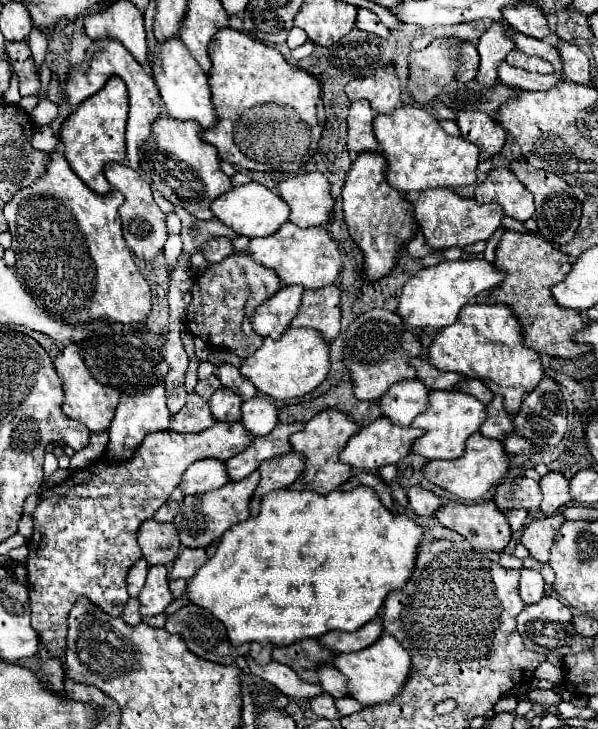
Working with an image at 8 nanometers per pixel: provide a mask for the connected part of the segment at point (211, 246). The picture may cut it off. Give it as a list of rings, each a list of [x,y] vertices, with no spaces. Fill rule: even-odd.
[[[225,236],[221,238],[213,238],[203,246],[203,254],[209,262],[221,262],[223,258],[227,258],[229,254],[233,254],[233,242]]]

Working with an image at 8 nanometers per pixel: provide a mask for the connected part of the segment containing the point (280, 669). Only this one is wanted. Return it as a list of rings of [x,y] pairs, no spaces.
[[[249,654],[245,656],[245,660],[247,660],[249,670],[251,670],[255,676],[259,676],[259,678],[275,684],[275,686],[277,686],[283,694],[287,694],[287,696],[295,696],[295,698],[301,700],[301,698],[313,698],[313,696],[317,696],[317,694],[323,692],[319,684],[307,684],[307,682],[303,682],[303,680],[301,680],[289,666],[285,666],[285,664],[269,662],[267,666],[259,666]]]

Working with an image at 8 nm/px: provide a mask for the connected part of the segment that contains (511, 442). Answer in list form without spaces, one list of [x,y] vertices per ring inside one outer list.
[[[515,432],[507,434],[507,438],[503,438],[503,444],[505,444],[507,454],[519,454],[519,452],[529,452],[531,450],[531,442],[517,436]]]

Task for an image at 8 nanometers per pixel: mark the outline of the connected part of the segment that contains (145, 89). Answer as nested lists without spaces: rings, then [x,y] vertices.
[[[101,40],[101,42],[93,42],[91,48],[87,50],[85,62],[79,68],[71,68],[69,72],[69,84],[65,88],[65,94],[69,96],[69,104],[77,106],[83,100],[87,100],[89,96],[97,94],[109,78],[119,76],[129,92],[129,120],[127,120],[127,166],[131,166],[133,170],[139,168],[139,150],[143,146],[143,142],[151,136],[151,126],[155,122],[155,118],[159,118],[163,106],[161,106],[161,98],[159,98],[159,90],[155,86],[153,76],[139,64],[135,62],[135,58],[131,58],[131,54],[115,40]]]

